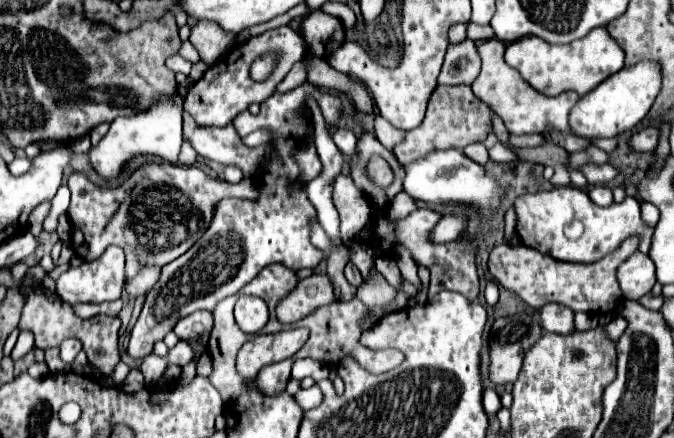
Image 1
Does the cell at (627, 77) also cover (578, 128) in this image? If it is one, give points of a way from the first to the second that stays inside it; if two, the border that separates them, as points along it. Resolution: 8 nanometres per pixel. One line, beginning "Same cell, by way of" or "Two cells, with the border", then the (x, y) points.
Same cell, by way of (594, 131)

